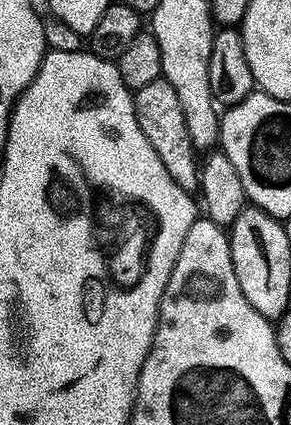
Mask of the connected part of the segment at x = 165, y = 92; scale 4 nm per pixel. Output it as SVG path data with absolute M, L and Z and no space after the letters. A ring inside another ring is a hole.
M163 76L146 84L144 88L134 91L132 100L134 104L134 116L138 120L138 128L150 140L150 148L158 152L158 160L166 164L166 172L180 187L189 192L199 191L200 188L200 162L198 154L196 158L196 146L194 136L190 128L186 128L186 115L182 113L182 104L178 100L178 92L168 83Z

